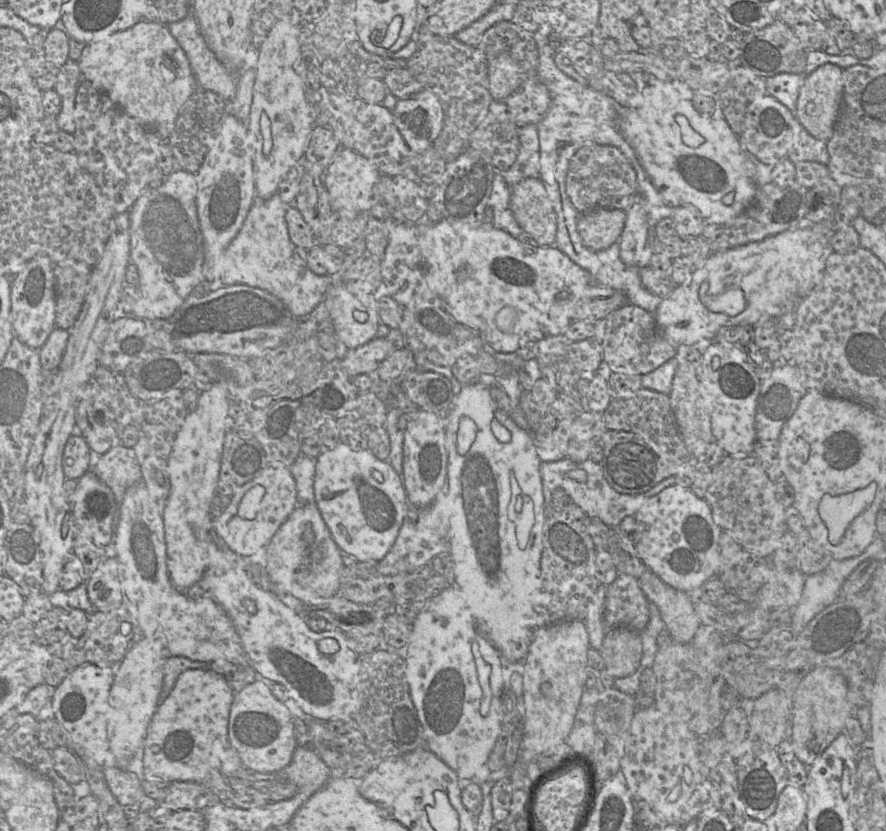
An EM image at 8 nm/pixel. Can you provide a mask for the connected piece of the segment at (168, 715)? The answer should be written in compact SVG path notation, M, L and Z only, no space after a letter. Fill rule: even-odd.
M203 669L182 672L169 695L158 705L145 736L143 753L144 777L165 782L192 781L212 790L227 807L236 807L227 776L221 773L220 757L228 744L228 723L234 693L223 676Z

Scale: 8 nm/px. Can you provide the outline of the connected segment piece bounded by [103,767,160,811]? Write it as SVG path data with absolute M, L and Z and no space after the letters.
M103 767L105 781L120 805L138 805L141 811L149 811L160 804L147 796L137 775L116 767Z

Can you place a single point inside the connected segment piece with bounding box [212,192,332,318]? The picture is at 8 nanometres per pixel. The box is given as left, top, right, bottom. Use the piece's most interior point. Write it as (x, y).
(260, 255)

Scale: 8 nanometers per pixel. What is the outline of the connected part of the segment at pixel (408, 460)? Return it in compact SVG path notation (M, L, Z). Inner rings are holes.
M418 409L412 412L404 430L403 485L411 506L425 507L437 497L447 480L448 452L446 449L446 427L435 412Z

